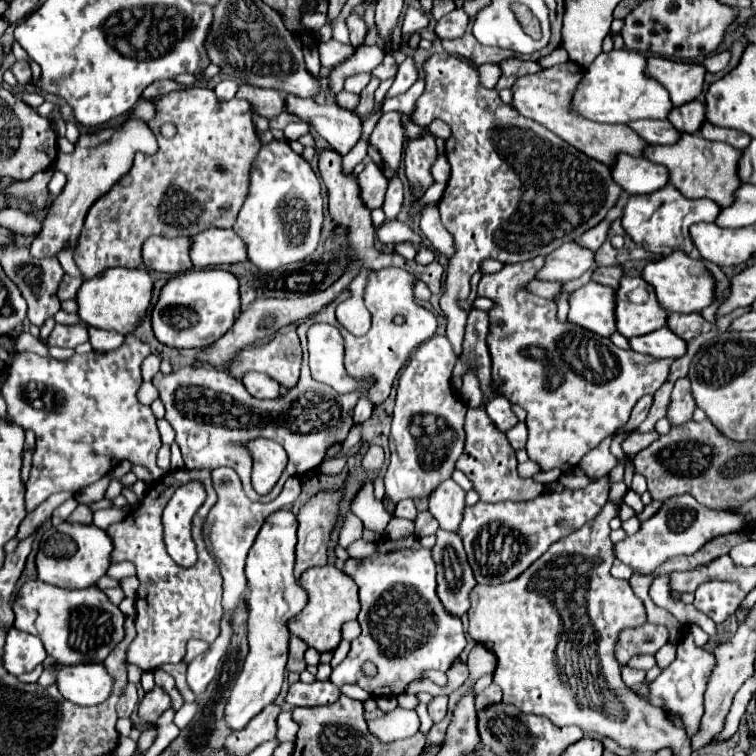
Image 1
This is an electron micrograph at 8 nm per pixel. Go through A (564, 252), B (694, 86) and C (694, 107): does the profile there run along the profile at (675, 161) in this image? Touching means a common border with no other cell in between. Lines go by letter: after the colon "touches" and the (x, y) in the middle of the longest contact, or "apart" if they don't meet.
A: apart
B: apart
C: touches (690, 133)

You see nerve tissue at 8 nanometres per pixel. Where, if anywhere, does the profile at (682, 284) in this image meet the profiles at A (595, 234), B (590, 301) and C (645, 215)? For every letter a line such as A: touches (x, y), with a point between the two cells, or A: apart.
A: apart
B: apart
C: touches (672, 252)

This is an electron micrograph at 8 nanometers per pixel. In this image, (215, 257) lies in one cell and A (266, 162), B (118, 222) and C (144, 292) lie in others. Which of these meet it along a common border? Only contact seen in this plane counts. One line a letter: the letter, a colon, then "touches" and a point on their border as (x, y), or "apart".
A: touches (244, 242)
B: touches (211, 227)
C: apart

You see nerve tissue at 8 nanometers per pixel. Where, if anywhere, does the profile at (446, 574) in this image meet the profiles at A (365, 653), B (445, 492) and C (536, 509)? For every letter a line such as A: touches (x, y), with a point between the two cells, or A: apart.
A: touches (436, 588)
B: touches (447, 529)
C: touches (467, 557)

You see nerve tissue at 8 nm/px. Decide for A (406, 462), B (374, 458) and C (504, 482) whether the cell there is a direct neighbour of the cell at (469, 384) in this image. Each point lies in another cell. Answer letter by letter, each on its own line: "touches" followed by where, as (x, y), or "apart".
A: touches (463, 401)
B: apart
C: touches (475, 407)

